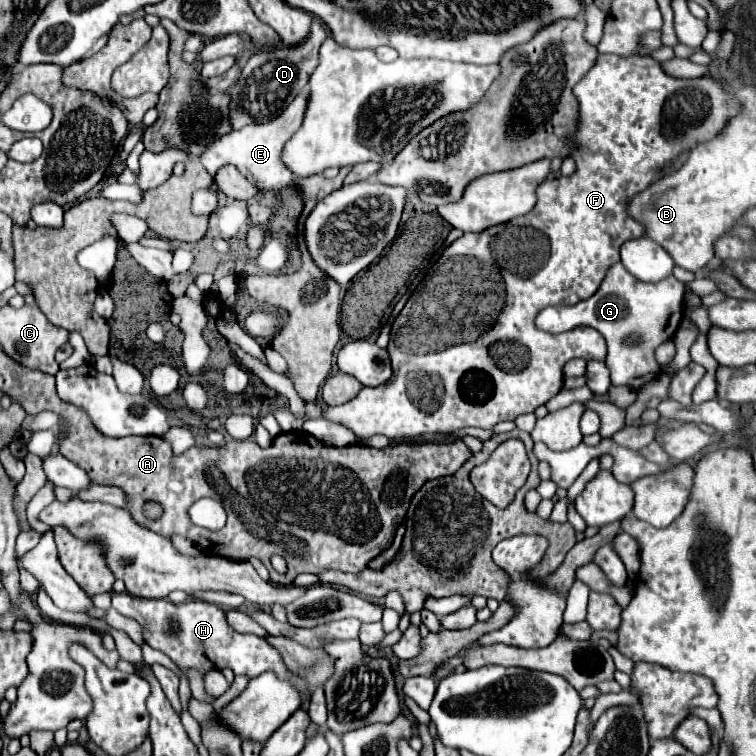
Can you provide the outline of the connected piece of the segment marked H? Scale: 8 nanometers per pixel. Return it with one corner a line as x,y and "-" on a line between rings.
109,591
109,595
113,599
111,605
121,615
131,617
143,625
147,645
163,651
167,657
171,657
175,665
183,669
195,667
201,673
211,671
211,667
219,667
219,669
231,667
233,673
241,673
249,677
257,677
263,671
275,671
281,679
291,679
297,683
297,687
303,691
301,707
303,709
309,707
307,683
301,677
291,675
287,667
283,667
279,653
273,647
267,647
267,643
263,643
261,637
251,633
237,633
235,629
231,629
225,621
225,613
217,605
197,599
189,599
181,605
173,605
169,599
141,599
129,593
115,593
115,591

